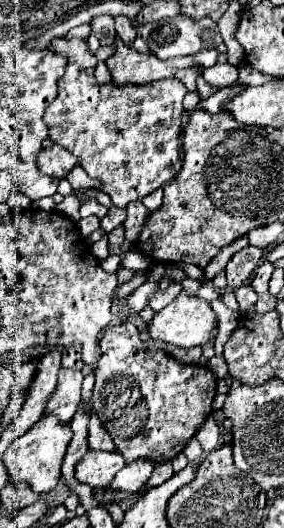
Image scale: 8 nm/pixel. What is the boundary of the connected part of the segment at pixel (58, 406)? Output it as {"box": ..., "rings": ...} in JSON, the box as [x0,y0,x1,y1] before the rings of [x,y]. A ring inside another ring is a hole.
{"box":[45,368,83,424],"rings":[[[69,368],[59,370],[59,382],[51,398],[47,400],[45,414],[55,414],[61,424],[69,424],[81,402],[81,382],[83,382],[81,370]]]}

